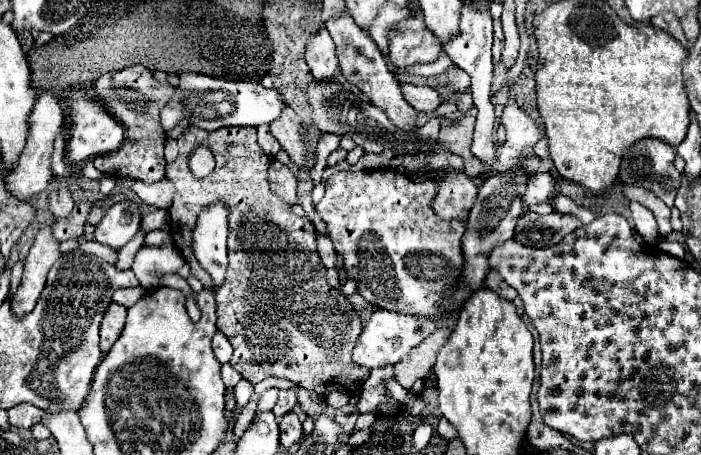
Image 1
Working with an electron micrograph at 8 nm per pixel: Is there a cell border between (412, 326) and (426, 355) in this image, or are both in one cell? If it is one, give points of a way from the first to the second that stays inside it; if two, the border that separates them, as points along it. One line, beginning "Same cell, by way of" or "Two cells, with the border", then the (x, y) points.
Two cells, with the border (393, 365), (403, 360), (412, 351), (412, 348), (415, 348), (422, 340), (431, 336), (440, 326)

